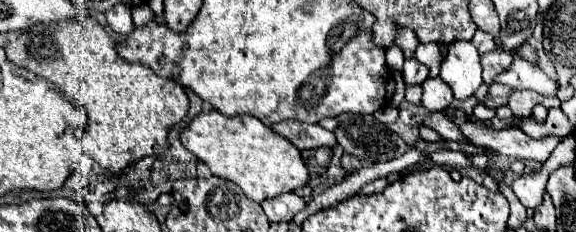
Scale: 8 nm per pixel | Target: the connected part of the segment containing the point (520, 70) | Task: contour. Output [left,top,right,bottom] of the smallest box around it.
[495,59,557,97]

